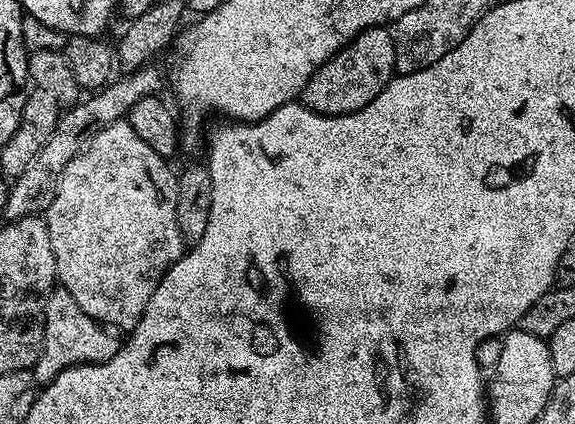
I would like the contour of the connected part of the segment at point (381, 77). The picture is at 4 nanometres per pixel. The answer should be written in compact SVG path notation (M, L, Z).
M385 26L368 28L315 70L299 100L324 116L346 116L363 110L367 102L374 100L386 88L396 72L392 31Z

